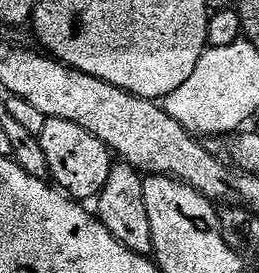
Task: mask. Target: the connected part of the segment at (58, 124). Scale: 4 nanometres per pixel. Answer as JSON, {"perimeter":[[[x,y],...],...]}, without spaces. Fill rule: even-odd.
{"perimeter":[[[48,118],[45,129],[39,133],[39,143],[45,151],[45,160],[49,160],[49,172],[58,189],[76,200],[98,199],[113,165],[113,155],[105,143],[97,140],[93,132],[85,132],[85,128],[69,124],[69,120],[56,118]]]}

